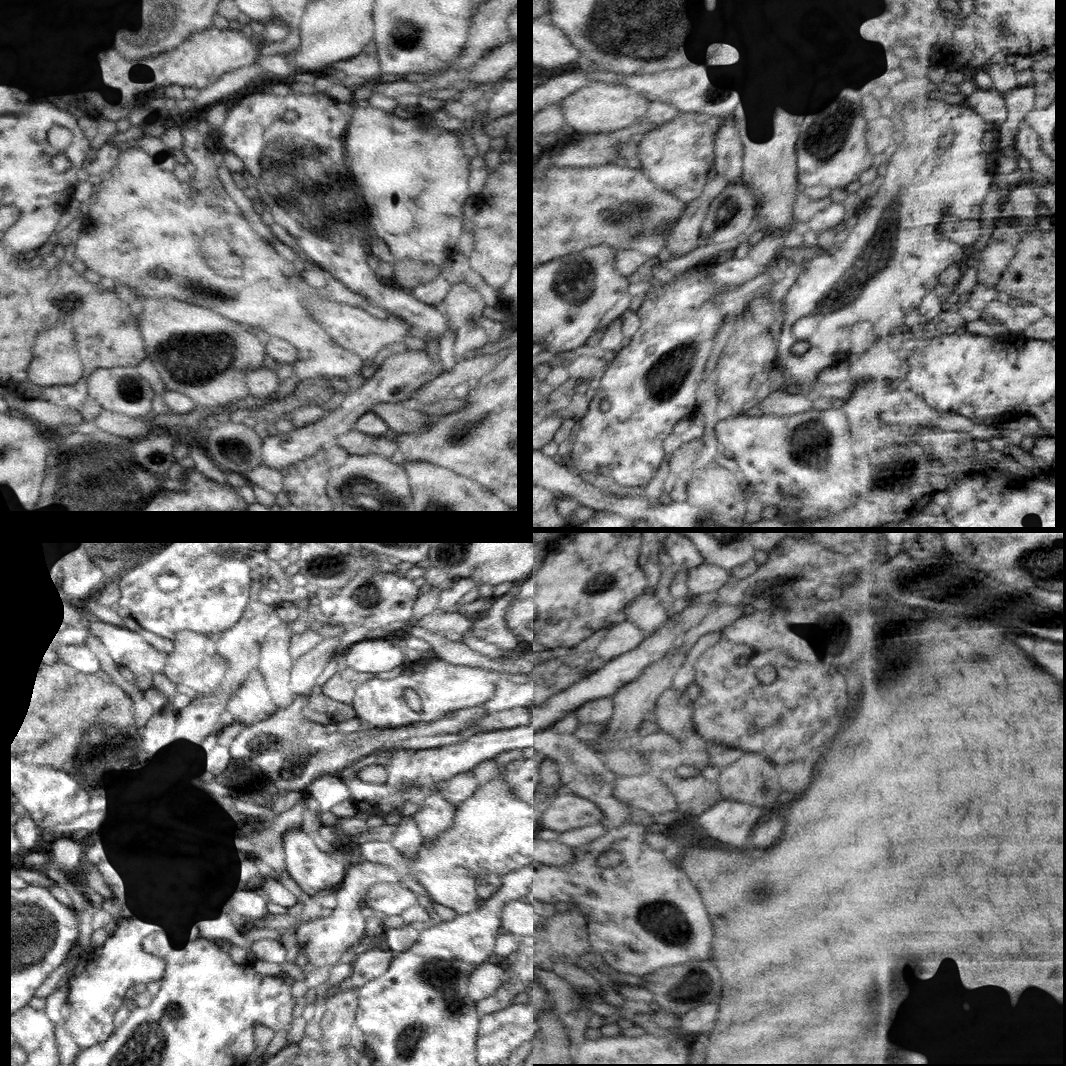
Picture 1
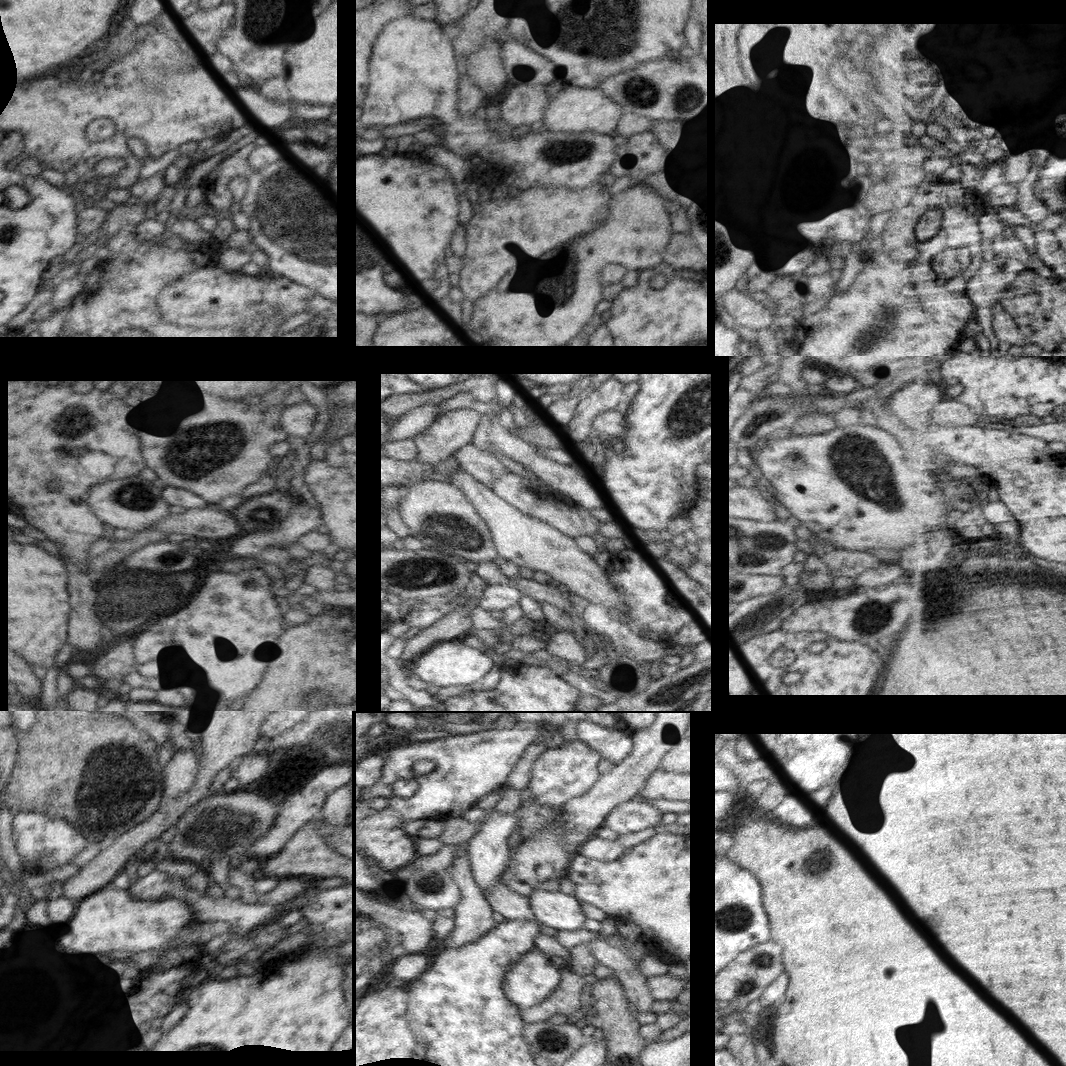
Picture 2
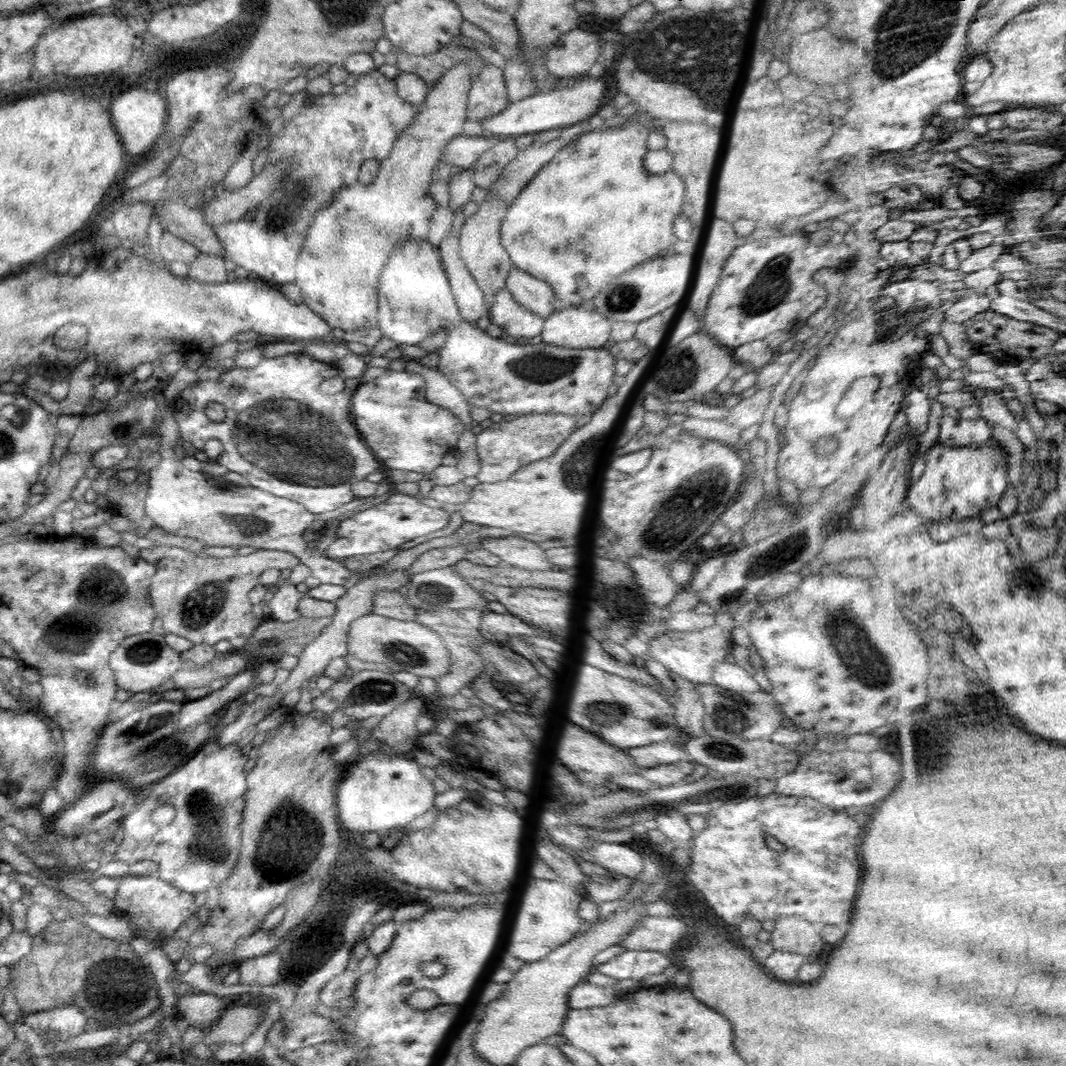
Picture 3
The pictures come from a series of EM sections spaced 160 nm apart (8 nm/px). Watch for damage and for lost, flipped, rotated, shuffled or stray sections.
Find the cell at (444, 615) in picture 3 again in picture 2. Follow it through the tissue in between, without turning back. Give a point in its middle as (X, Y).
(481, 467)

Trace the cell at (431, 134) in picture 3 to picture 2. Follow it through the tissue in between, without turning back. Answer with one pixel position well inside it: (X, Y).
(320, 68)

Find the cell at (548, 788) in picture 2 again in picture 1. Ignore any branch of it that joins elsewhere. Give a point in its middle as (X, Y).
(530, 779)

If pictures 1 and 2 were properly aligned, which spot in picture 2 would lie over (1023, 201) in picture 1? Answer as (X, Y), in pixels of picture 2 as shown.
(1024, 263)

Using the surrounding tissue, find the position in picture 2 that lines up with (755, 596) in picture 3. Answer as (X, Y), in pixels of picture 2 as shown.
(779, 438)

